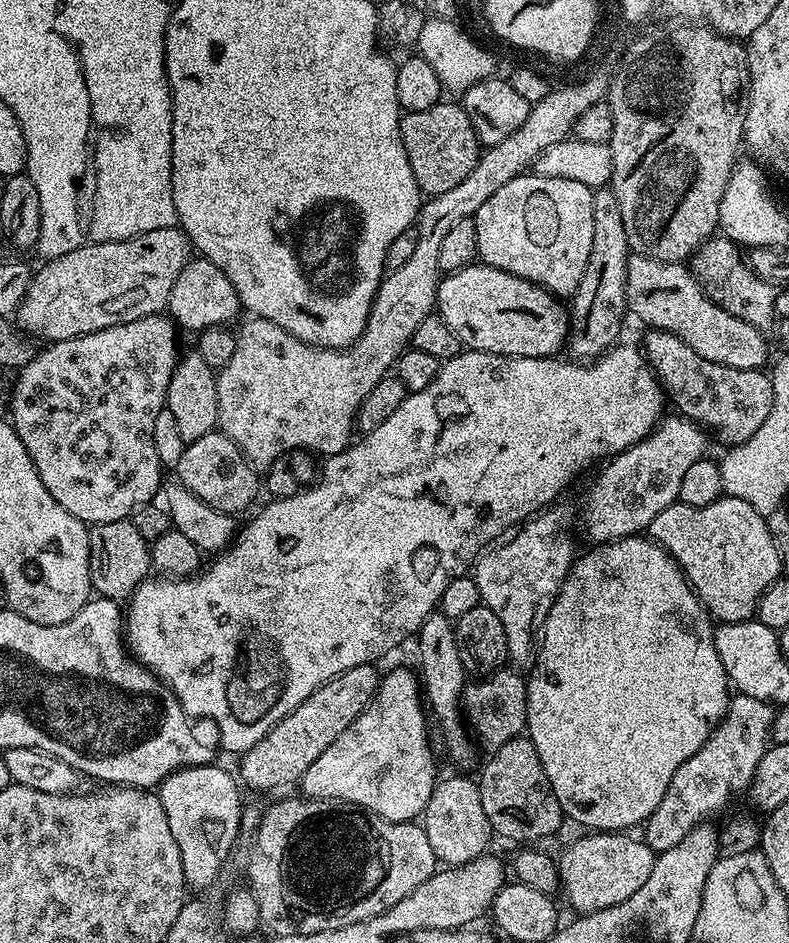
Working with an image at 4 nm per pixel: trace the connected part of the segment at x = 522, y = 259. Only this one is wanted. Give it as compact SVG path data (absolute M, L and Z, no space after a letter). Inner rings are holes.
M525 174L506 182L502 190L490 194L475 214L478 230L477 257L483 263L498 270L506 270L518 278L539 284L557 298L571 297L582 274L586 274L586 262L590 262L590 242L594 242L593 189L582 182L570 182L570 178L542 178Z

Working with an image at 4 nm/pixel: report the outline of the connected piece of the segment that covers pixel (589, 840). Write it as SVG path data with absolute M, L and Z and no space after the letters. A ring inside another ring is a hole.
M593 831L576 840L564 853L559 853L560 886L562 896L568 899L573 913L597 912L610 906L618 906L618 902L626 902L630 894L638 894L638 890L650 878L650 870L654 870L657 853L652 851L643 839L632 837L632 834L620 832Z

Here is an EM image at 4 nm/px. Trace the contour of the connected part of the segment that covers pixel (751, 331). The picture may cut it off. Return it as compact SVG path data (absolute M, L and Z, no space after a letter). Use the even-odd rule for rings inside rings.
M629 255L624 303L631 315L633 312L642 323L648 324L644 326L682 338L682 342L686 342L694 354L715 364L738 370L760 370L768 360L765 333L759 332L748 322L742 322L742 318L734 318L734 314L722 310L722 306L715 304L700 289L691 271L683 263Z

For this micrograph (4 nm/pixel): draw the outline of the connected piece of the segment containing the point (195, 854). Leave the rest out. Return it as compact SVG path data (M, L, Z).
M216 764L196 765L180 768L173 772L158 786L158 795L166 810L166 818L170 822L170 831L174 834L174 842L178 842L179 853L182 854L185 883L198 888L208 887L221 872L236 840L239 839L241 814L244 802L240 798L239 783Z

